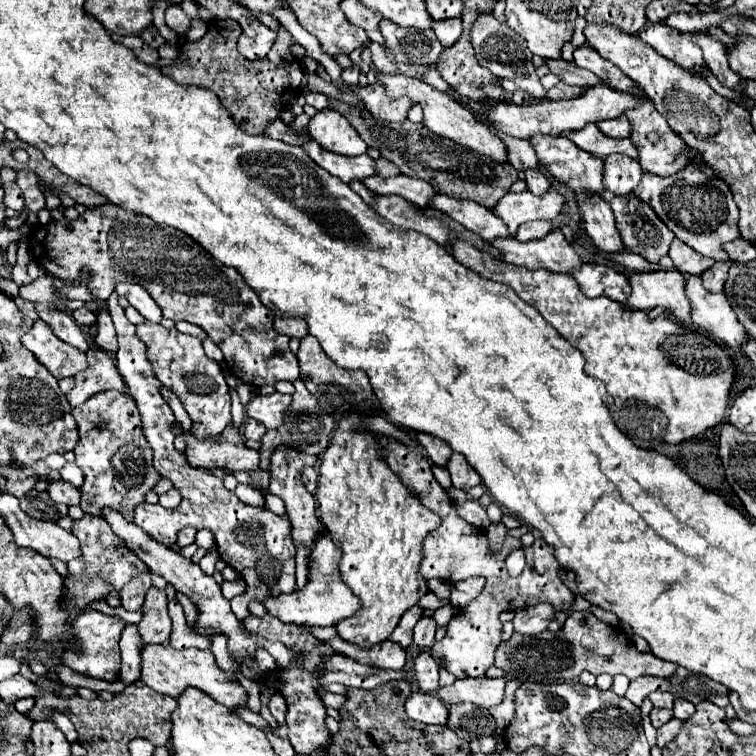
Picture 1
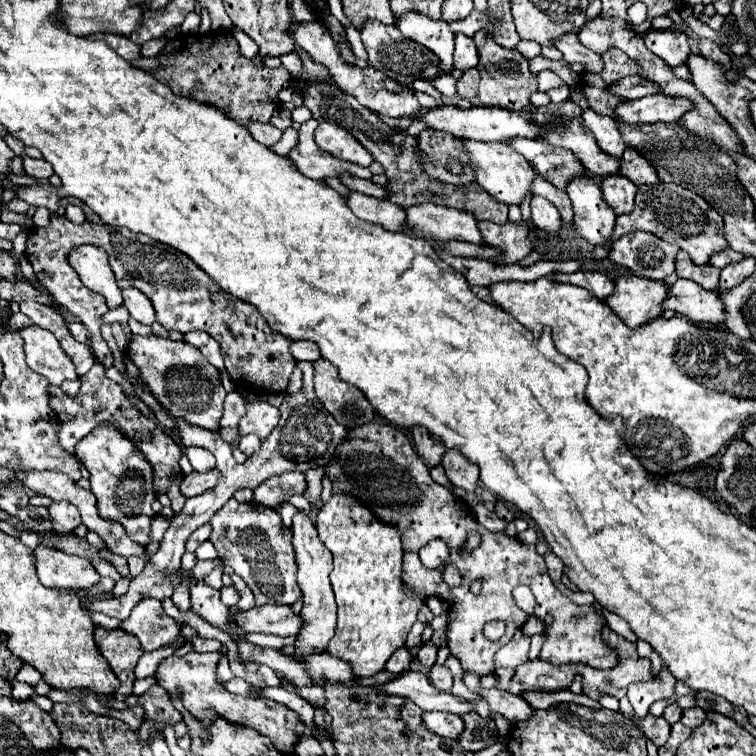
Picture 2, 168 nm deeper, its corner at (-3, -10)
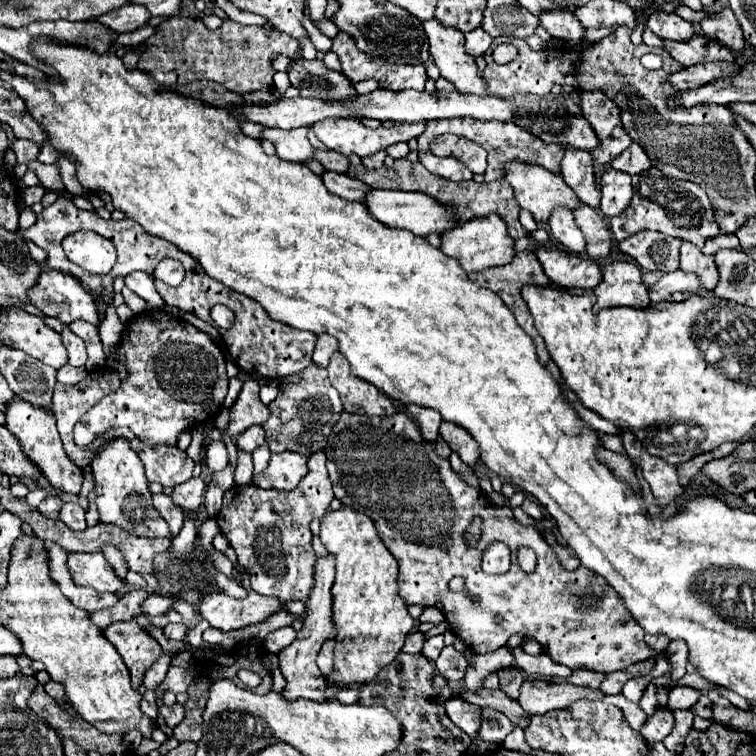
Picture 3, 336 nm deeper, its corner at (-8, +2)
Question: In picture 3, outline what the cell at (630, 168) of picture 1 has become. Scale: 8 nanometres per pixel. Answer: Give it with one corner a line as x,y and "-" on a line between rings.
608,168
600,180
602,190
602,214
604,216
618,216
628,208
632,200
632,178
626,172

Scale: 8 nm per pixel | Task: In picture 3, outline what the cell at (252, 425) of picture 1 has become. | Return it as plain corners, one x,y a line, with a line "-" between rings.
252,426
248,428
246,432
242,432
236,440
236,446
240,450
246,450
246,452
254,452
258,446
264,444
264,428
262,426

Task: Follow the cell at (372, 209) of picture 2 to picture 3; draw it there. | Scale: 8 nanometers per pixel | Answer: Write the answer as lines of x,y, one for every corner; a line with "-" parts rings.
324,172
322,180
326,184
326,188
332,194
338,194
344,200
356,200
356,202
364,202
366,194
372,190
368,188
362,180
356,180
348,174
338,174
338,172

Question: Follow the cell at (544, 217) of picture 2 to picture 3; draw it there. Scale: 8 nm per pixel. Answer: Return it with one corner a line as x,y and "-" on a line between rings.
556,208
556,212
552,212
552,216
548,218
548,228
552,232
552,236
564,244
570,252
578,254
586,250
586,242
584,236
580,232
580,228
574,224
572,212
568,212
566,208

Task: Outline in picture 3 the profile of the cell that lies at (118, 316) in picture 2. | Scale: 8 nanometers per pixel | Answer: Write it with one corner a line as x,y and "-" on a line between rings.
128,288
122,290
122,296
124,296
124,302
132,308
134,314
140,314
142,310
146,310
146,302
144,302
140,296
136,296
134,292
130,292

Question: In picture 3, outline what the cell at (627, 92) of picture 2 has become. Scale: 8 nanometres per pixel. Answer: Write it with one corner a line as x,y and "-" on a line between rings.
706,62
706,64
694,64
688,66
680,72
674,72
672,76
668,76
668,82
676,88
676,90
688,90
688,88
698,88
710,80
716,80
720,76
732,76
740,66
728,64
728,62

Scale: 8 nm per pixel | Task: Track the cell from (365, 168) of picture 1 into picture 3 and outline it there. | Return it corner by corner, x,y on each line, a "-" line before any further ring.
312,126
308,128
292,128
292,130
282,130
282,128
266,128
262,138
268,138
274,142
276,146
276,154
282,160
290,160
290,162
306,162
314,158
314,146
308,140
308,132
312,130

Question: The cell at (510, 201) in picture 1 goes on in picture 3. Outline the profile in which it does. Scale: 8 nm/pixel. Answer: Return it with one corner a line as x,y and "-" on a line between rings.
496,214
484,216
480,220
468,220
468,224
460,224
454,230
446,232
442,236
440,250
446,256
456,258
466,272
478,272
478,270
492,268
492,266
504,266
516,256
514,240
508,234
504,220
500,220
500,216
496,216

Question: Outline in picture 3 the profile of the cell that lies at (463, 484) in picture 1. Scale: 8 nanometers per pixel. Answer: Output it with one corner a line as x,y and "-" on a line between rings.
442,422
440,436
446,440
452,452
456,452
462,458
462,462
466,462
472,468
476,466
476,462
480,460
480,448
476,440
472,440
472,436
464,428
450,424
450,422

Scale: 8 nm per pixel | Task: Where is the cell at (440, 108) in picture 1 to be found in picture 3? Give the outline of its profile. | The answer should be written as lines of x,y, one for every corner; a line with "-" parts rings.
510,160
508,164
504,164
504,180
508,180
508,184
514,188
514,196
518,200
520,208
530,210
534,220
540,224
544,224
550,218
550,212
556,206
566,206
570,210
580,206
578,196
562,180
562,176
548,172
546,168
540,168
538,164
522,164
520,160

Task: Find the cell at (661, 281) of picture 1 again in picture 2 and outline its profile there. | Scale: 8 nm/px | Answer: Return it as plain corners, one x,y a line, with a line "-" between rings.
625,274
615,280
615,292
603,300
629,328
637,328
647,320
661,316
659,304
667,298
663,282
643,280
635,274

